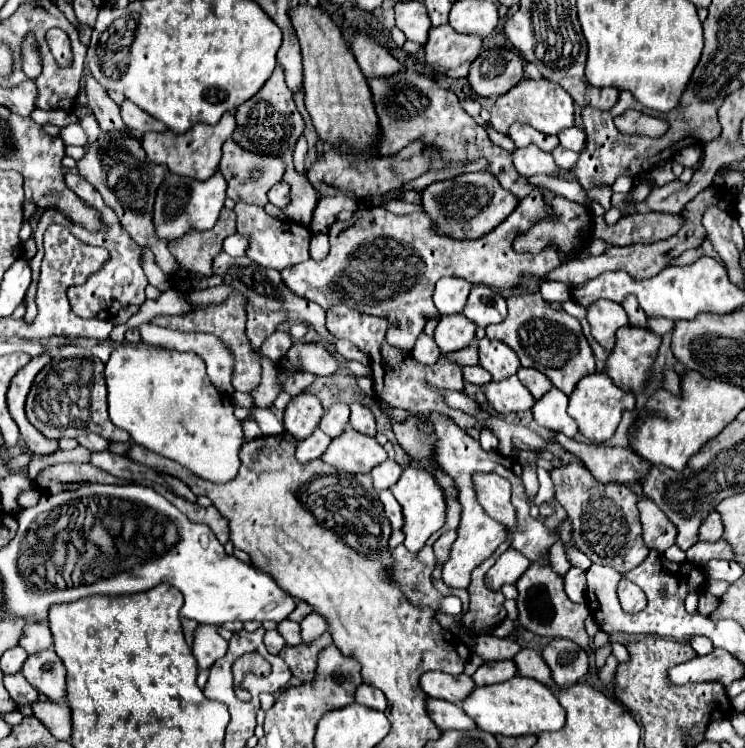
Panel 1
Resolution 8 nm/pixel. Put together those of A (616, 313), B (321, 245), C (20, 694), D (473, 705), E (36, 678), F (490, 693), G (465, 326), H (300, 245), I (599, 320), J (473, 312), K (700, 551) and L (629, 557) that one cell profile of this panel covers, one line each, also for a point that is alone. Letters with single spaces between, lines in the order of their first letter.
A I
B
C
D F
E
G
H
J
K
L

